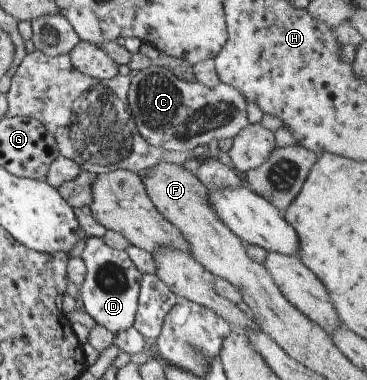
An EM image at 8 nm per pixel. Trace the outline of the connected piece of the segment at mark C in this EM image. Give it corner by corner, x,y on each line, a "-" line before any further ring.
160,66
132,71
127,89
127,104
137,132
152,147
189,151
208,142
229,139
246,127
246,100
233,87
218,82
214,87
178,80

